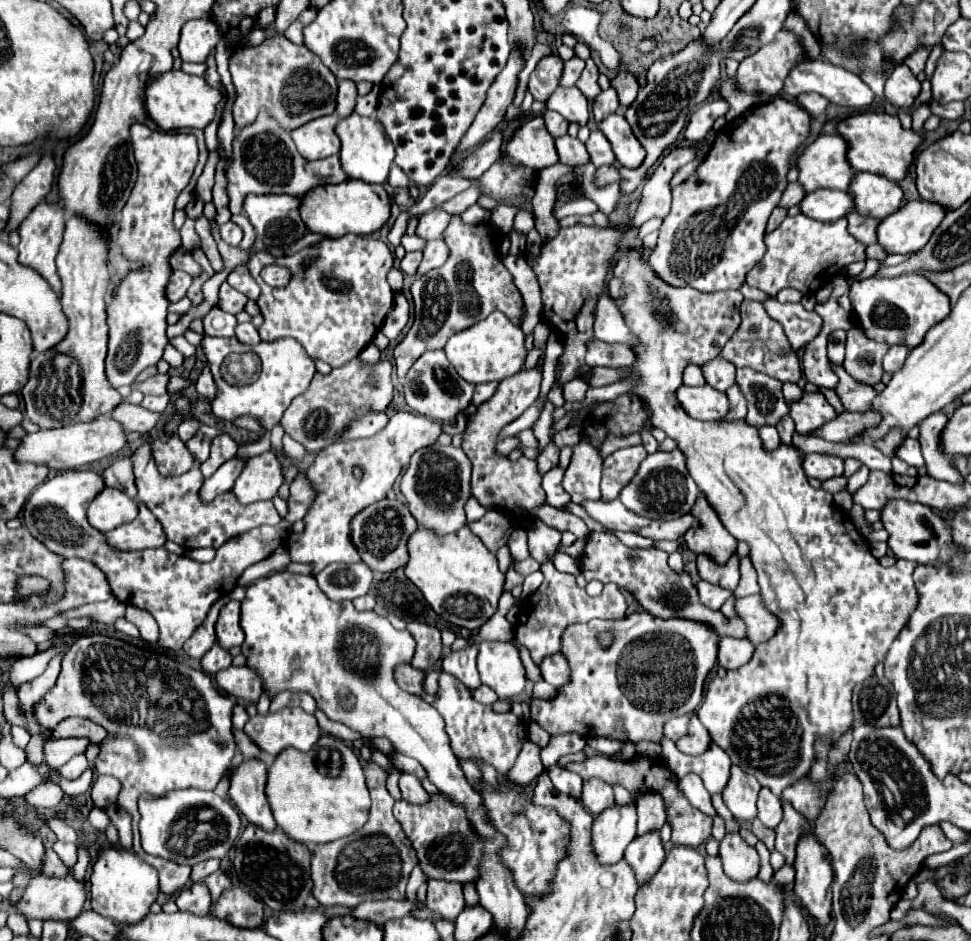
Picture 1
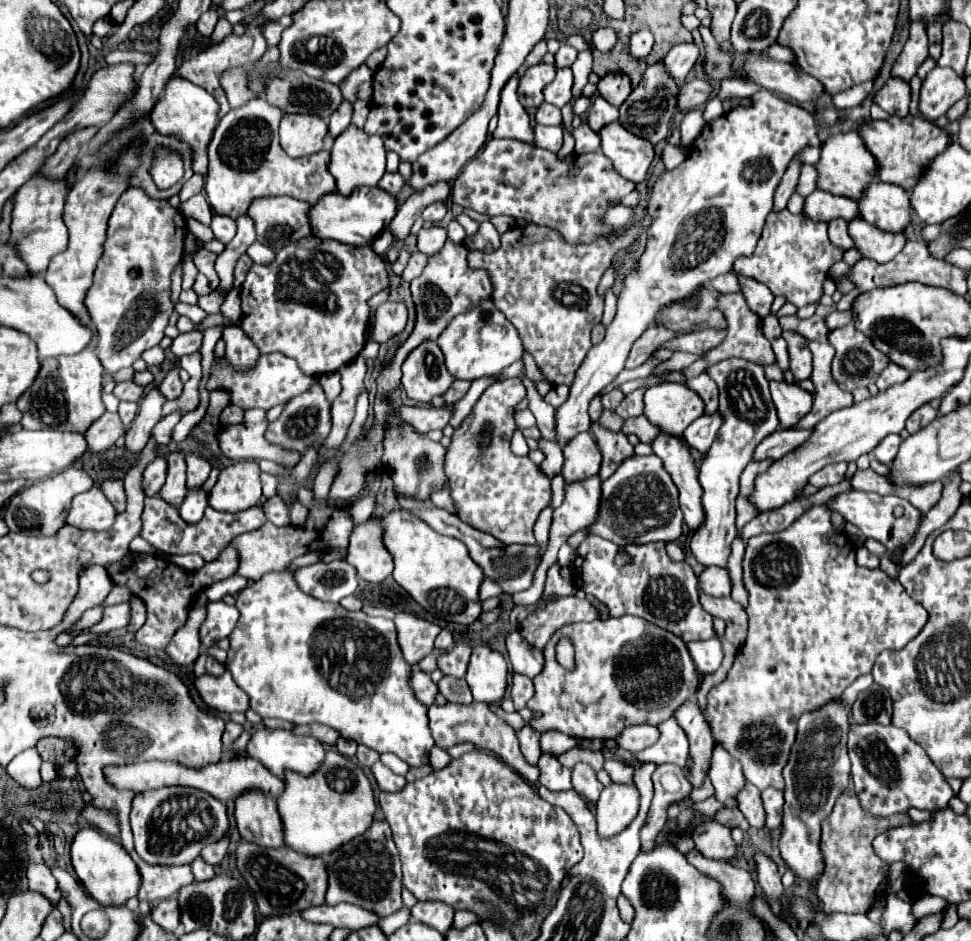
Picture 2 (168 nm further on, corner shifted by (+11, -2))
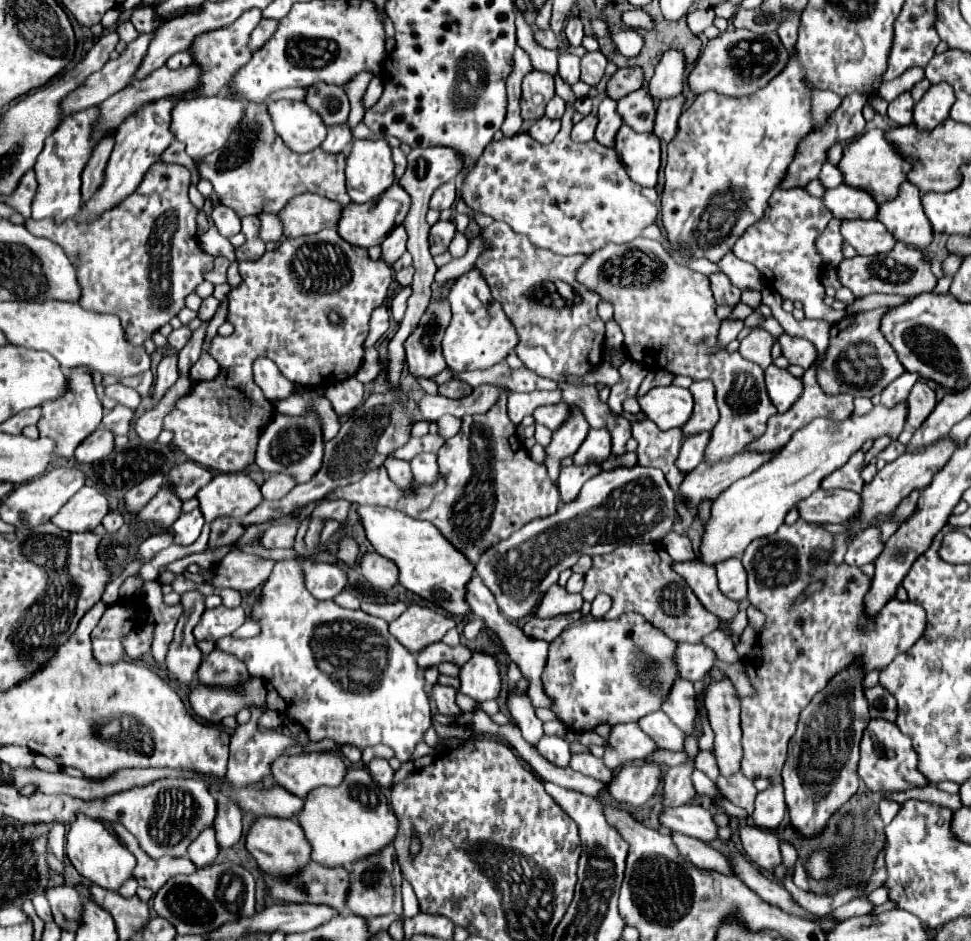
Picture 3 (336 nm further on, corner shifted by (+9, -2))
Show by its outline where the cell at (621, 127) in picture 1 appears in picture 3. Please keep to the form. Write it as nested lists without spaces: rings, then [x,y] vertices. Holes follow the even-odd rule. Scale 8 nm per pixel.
[[[622,125],[616,135],[616,151],[634,183],[642,187],[656,187],[660,169],[660,139],[654,133],[636,133]]]

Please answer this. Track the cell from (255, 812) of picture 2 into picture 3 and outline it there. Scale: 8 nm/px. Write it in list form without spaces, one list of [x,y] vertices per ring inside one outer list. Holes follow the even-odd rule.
[[[260,817],[252,825],[246,847],[252,853],[252,857],[258,861],[260,869],[274,875],[276,879],[290,879],[294,877],[302,867],[310,863],[312,847],[302,831],[302,827],[290,819],[276,819],[276,817]]]

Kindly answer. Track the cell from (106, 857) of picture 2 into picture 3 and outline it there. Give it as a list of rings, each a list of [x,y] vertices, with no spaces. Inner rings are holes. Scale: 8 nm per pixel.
[[[76,815],[76,819],[70,823],[66,841],[68,841],[66,853],[72,865],[78,869],[82,877],[92,881],[94,885],[116,891],[132,875],[132,869],[136,865],[134,855],[126,849],[126,845],[110,829],[106,829],[106,825],[102,825],[102,821],[92,819],[88,815]]]

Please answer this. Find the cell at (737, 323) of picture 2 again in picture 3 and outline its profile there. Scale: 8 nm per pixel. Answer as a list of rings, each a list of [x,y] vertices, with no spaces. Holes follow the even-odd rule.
[[[714,273],[714,275],[708,275],[708,279],[718,305],[736,305],[740,301],[738,287],[734,287],[726,275]]]

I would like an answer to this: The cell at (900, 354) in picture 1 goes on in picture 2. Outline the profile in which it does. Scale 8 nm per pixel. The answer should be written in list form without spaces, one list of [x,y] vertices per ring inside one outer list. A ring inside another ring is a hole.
[[[888,363],[888,367],[880,373],[880,377],[878,377],[878,381],[876,381],[876,385],[878,385],[878,389],[880,391],[884,391],[884,389],[888,389],[890,385],[896,385],[896,383],[904,383],[906,379],[908,379],[908,371],[904,371],[904,367],[896,367],[896,363]]]

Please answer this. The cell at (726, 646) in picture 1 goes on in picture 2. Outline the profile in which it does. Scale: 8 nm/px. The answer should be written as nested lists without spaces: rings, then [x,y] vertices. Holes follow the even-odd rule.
[[[708,639],[708,641],[692,641],[688,643],[690,655],[698,667],[698,673],[714,673],[722,663],[722,643],[720,639]]]

